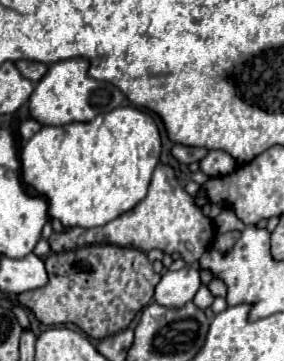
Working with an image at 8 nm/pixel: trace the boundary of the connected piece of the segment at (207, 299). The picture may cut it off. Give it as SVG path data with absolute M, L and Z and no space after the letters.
M202 285L202 287L198 289L198 293L194 295L194 299L192 299L192 303L194 303L196 307L200 307L200 309L210 307L210 305L212 305L212 301L214 301L214 297L212 297L212 293L208 291L208 287L206 287L206 285Z

